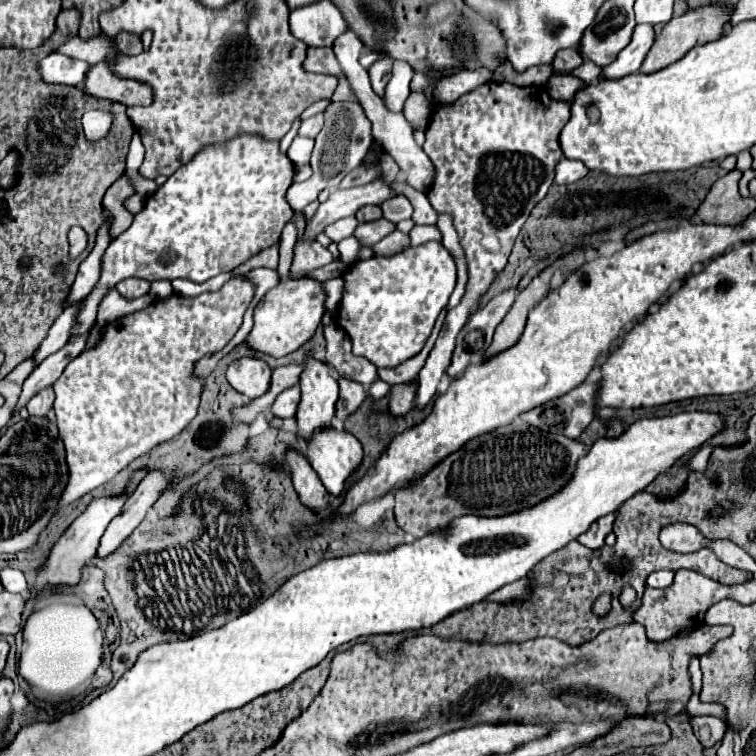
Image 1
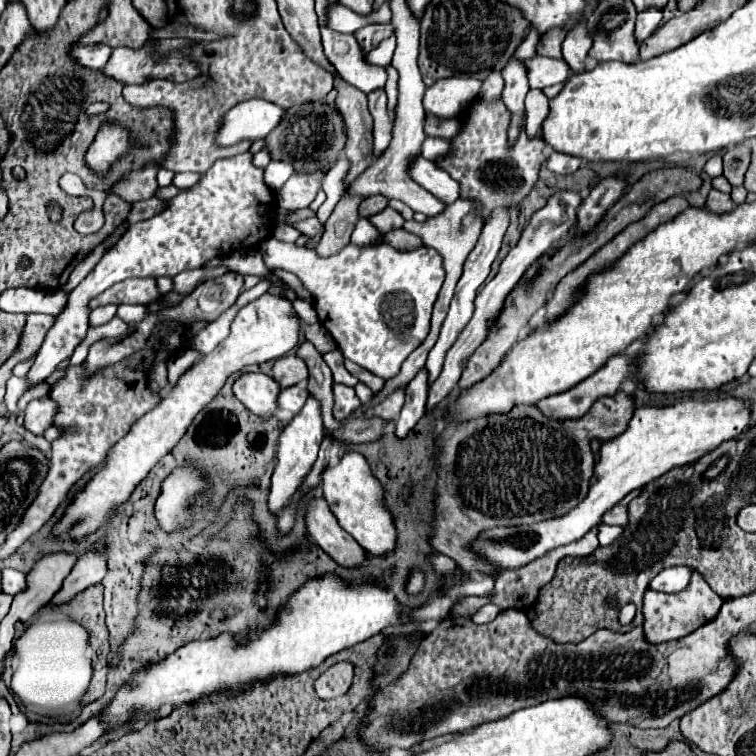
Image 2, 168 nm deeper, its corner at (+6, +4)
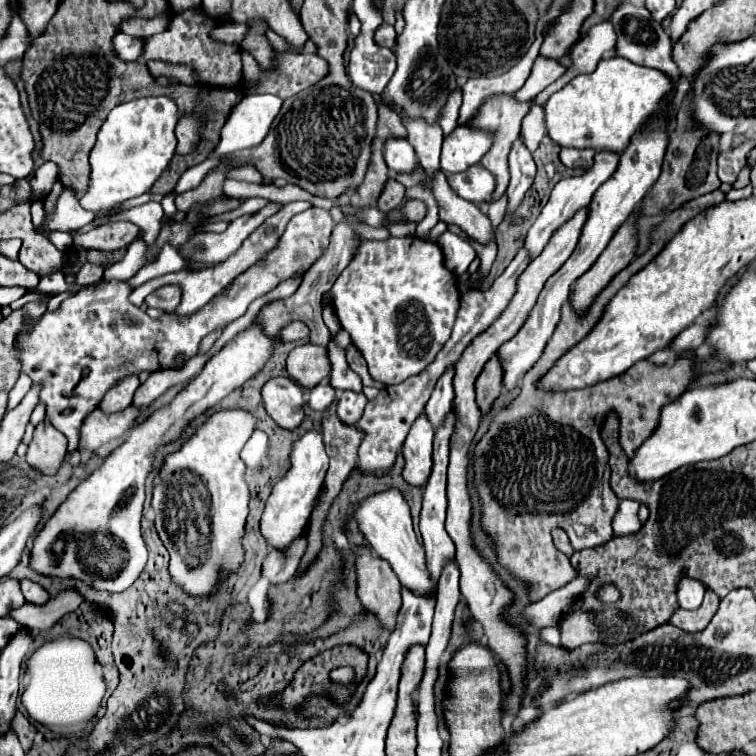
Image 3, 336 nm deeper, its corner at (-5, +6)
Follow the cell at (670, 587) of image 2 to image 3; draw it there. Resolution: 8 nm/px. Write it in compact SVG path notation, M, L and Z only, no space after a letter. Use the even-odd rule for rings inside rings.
M680 578L678 586L676 586L676 598L678 598L678 604L686 610L694 610L696 606L700 606L702 598L704 598L704 584L698 580L698 578Z

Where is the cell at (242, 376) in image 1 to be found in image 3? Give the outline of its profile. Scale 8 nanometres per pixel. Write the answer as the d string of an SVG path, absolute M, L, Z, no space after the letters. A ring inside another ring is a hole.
M270 378L262 388L262 400L268 416L282 428L296 428L304 420L302 388L290 378Z

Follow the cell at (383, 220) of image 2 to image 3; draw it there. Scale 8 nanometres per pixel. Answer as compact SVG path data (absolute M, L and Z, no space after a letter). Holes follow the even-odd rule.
M410 200L410 202L404 202L402 214L412 222L420 222L426 214L426 206L420 200Z

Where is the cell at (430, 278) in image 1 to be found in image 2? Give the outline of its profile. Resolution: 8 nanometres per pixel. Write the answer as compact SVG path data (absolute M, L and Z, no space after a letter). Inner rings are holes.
M269 238L259 244L259 252L263 254L267 268L287 270L287 272L293 272L295 276L299 276L303 286L315 298L313 304L319 314L319 322L331 332L331 336L335 338L343 356L349 358L351 362L359 364L361 368L369 370L375 376L381 376L385 380L397 376L403 360L429 334L431 310L433 310L433 304L441 290L441 284L445 280L441 256L437 254L437 250L433 250L429 246L421 246L417 250L405 252L405 250L391 248L385 242L377 242L377 244L369 244L369 246L349 244L337 256L319 258L315 250L297 248L295 244L285 244L275 238Z

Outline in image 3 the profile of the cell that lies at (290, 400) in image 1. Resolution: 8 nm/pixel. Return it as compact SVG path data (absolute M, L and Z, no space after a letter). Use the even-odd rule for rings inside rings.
M322 380L318 386L314 386L314 388L310 390L308 406L310 406L312 410L316 410L316 412L324 412L326 406L330 406L330 402L334 400L334 396L336 396L336 390L334 390L328 382Z

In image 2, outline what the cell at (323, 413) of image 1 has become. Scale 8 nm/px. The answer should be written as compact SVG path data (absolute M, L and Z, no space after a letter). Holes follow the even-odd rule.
M309 398L307 404L303 406L303 410L291 420L291 424L279 436L277 460L275 460L275 470L273 470L271 488L269 488L269 510L271 510L271 514L277 516L287 506L291 496L299 490L299 486L303 484L305 476L311 472L311 468L317 460L317 452L319 452L323 436L325 436L325 432L323 432L321 414L319 414L319 402Z

